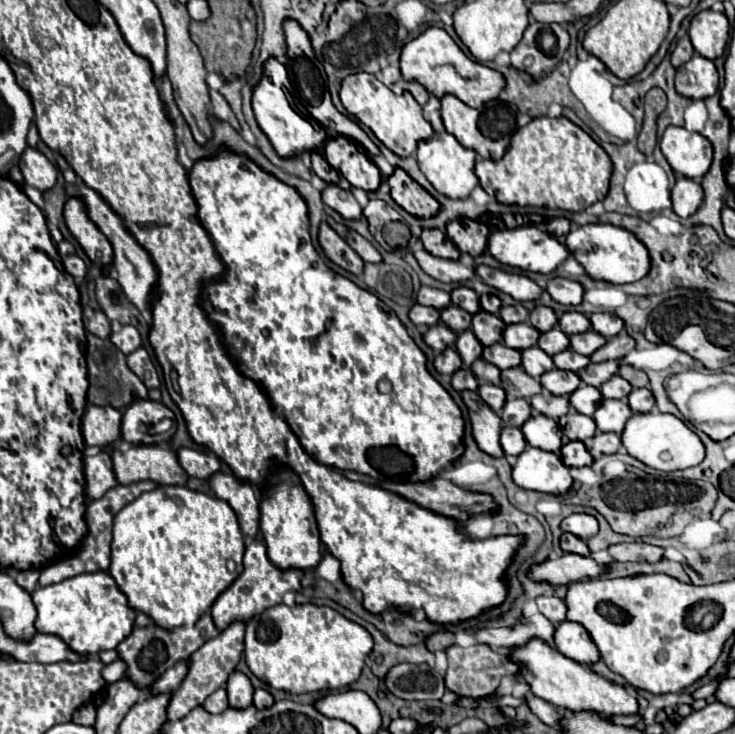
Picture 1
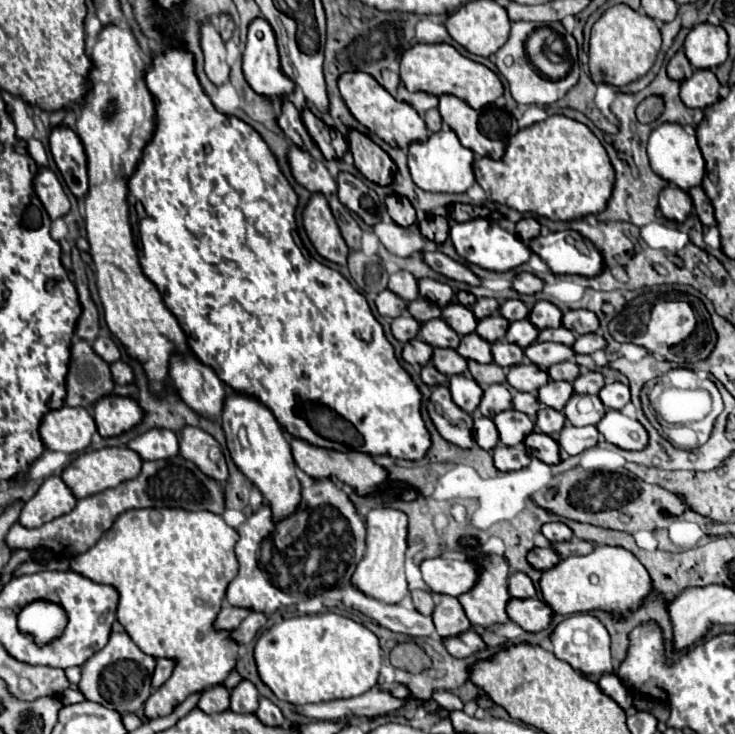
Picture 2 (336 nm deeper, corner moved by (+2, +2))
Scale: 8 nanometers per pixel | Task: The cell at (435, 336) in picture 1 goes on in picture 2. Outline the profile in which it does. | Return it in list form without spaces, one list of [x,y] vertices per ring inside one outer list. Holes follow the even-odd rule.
[[[402,315],[402,317],[396,317],[390,327],[392,327],[392,335],[398,341],[406,343],[406,339],[414,339],[418,335],[420,323],[416,319],[410,319],[410,315]]]

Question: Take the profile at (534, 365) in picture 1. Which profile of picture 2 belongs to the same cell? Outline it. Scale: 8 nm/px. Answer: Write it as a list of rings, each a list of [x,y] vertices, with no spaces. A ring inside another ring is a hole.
[[[494,341],[490,345],[490,351],[492,351],[492,359],[496,365],[500,365],[502,369],[508,369],[512,367],[514,363],[520,363],[524,359],[522,355],[522,349],[514,343],[502,343],[502,341]]]

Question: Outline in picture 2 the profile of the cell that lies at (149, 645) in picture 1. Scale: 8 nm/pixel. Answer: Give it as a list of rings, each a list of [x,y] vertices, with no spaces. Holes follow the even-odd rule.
[[[112,633],[108,645],[82,665],[78,691],[88,701],[100,703],[108,709],[116,709],[120,715],[134,713],[150,697],[150,675],[154,673],[154,667],[156,659],[150,659],[150,655],[142,655],[142,651],[138,651],[134,641],[126,633]]]

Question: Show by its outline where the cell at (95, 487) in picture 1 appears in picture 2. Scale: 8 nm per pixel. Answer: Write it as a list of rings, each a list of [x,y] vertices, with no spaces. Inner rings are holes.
[[[48,477],[36,491],[36,495],[22,507],[20,523],[28,529],[40,527],[58,515],[70,513],[74,509],[74,503],[76,499],[74,495],[70,495],[70,489],[62,483],[62,479]]]

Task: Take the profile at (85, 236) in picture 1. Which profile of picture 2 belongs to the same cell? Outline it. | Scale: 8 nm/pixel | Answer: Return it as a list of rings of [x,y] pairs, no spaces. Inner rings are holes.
[[[66,125],[52,127],[50,151],[52,151],[52,157],[64,177],[68,189],[76,197],[84,197],[86,187],[88,187],[88,173],[86,173],[84,145],[78,139],[78,135]]]

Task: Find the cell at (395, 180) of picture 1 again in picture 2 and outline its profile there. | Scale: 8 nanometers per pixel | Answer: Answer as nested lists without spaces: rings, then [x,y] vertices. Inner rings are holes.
[[[350,129],[348,131],[348,147],[354,155],[356,169],[370,181],[378,185],[390,185],[394,179],[394,163],[392,159],[364,133]]]

